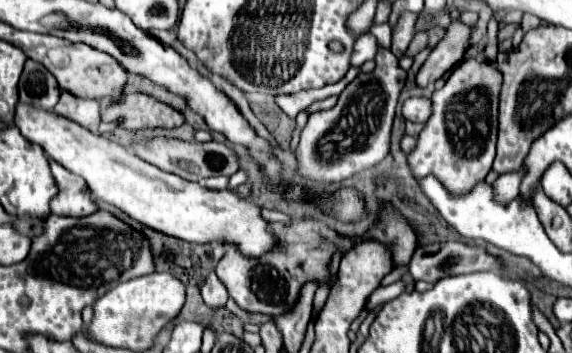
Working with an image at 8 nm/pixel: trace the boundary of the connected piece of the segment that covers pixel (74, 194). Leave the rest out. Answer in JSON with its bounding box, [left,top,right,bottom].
[48,161,98,217]

